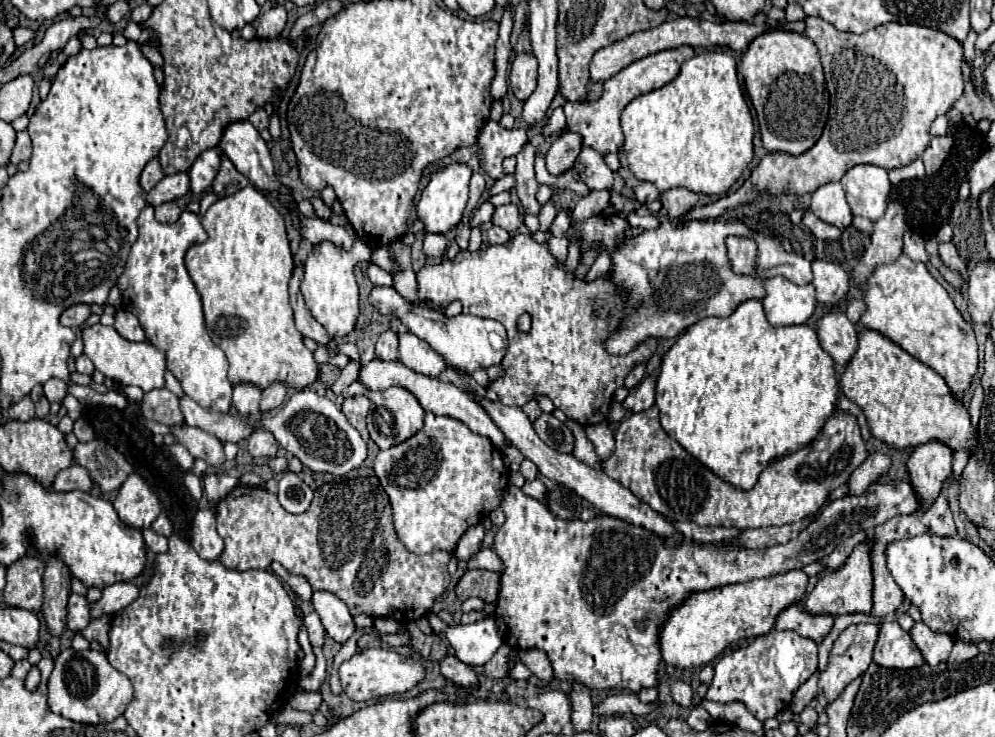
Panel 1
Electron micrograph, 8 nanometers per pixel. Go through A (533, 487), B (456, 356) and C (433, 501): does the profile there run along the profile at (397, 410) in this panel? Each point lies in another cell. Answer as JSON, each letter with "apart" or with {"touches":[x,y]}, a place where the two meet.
{"A":"apart","B":"apart","C":{"touches":[409,437]}}

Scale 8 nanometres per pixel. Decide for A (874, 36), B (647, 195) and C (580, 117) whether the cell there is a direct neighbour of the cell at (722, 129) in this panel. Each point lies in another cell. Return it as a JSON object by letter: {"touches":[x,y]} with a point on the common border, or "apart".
{"A":{"touches":[723,193]},"B":{"touches":[653,184]},"C":{"touches":[647,92]}}

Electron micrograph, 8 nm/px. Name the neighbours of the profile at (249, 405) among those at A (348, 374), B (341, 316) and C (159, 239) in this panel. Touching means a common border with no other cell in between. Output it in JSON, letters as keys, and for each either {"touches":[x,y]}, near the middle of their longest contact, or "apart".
{"A":"apart","B":"apart","C":{"touches":[232,395]}}

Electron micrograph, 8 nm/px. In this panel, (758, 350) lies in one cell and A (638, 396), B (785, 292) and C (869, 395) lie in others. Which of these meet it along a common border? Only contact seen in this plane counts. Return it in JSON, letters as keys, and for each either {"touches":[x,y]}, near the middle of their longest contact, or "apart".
{"A":{"touches":[655,391]},"B":{"touches":[778,326]},"C":{"touches":[838,383]}}

